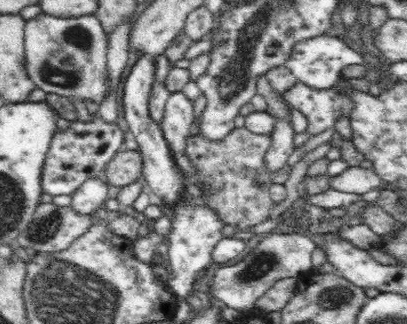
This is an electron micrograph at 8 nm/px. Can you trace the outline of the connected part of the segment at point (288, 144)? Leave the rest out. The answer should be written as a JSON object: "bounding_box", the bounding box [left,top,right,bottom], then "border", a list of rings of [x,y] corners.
{"bounding_box":[265,117,295,172],"border":[[[274,117],[275,124],[272,132],[272,144],[265,154],[265,167],[269,172],[276,172],[286,166],[290,154],[295,150],[294,130],[291,123]]]}

